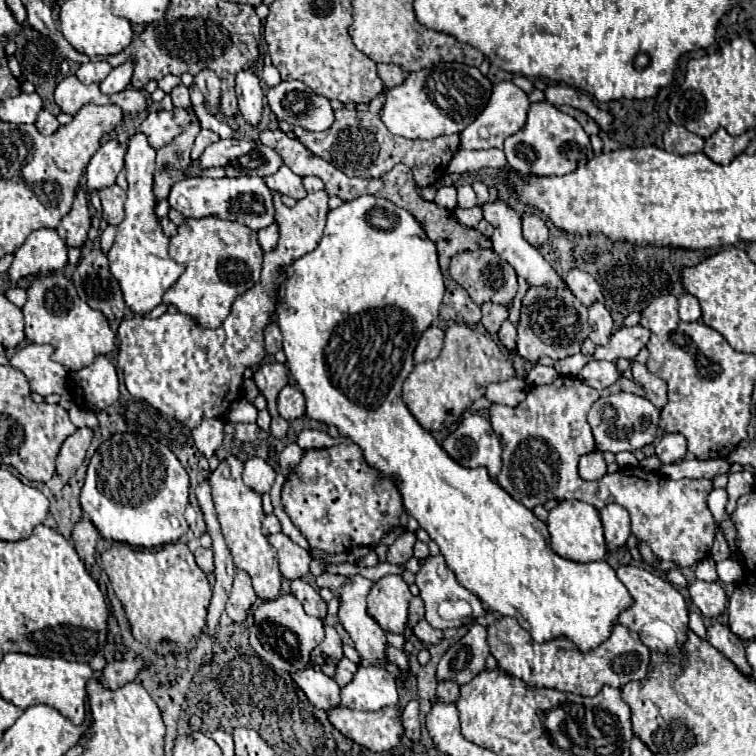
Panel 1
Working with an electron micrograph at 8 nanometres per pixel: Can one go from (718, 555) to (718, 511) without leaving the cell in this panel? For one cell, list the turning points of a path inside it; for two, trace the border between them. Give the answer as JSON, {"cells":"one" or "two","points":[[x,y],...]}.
{"cells":"two","points":[[717,523],[721,524],[723,530],[725,531],[727,542],[731,547],[731,557]]}

